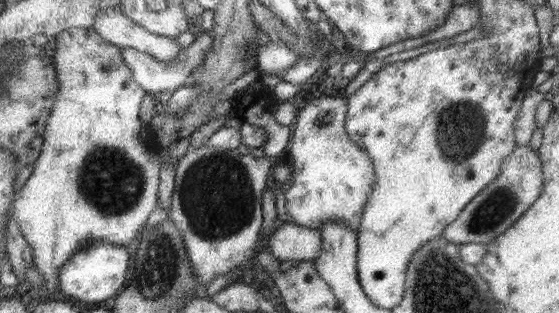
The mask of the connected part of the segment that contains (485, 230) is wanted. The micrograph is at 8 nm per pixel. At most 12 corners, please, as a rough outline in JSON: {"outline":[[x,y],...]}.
{"outline":[[518,146],[443,232],[488,244],[542,193],[537,151]]}

